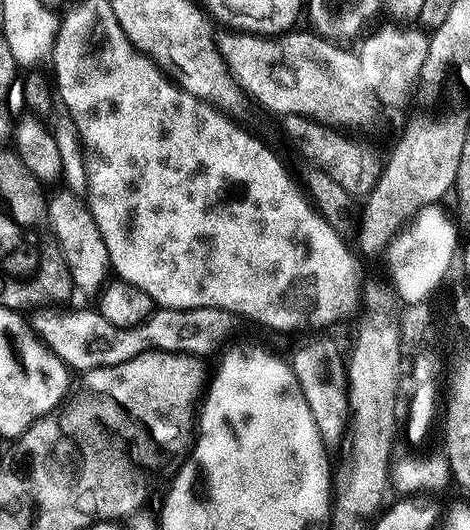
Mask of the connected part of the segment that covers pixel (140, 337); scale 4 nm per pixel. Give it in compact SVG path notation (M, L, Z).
M196 307L195 309L155 308L154 314L142 325L131 329L112 327L93 308L78 309L75 313L66 311L38 311L33 314L32 328L39 334L60 360L74 371L89 371L100 367L112 367L124 363L142 353L191 353L193 357L209 358L209 353L217 354L222 344L237 331L239 318L216 307Z

